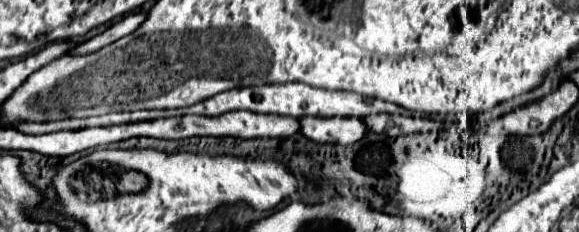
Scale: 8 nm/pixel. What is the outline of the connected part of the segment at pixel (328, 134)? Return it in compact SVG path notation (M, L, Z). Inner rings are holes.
M300 117L302 133L316 141L316 143L356 143L356 139L362 139L368 133L368 125L364 125L360 119L320 119L320 117Z

